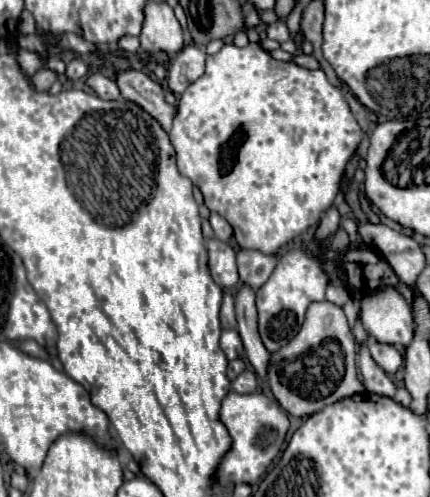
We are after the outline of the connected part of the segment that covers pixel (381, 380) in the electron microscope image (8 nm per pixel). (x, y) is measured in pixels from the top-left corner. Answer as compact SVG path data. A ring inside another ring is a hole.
M368 339L358 347L358 367L362 373L362 381L370 393L378 393L378 395L386 395L386 397L396 395L396 383L372 359L372 355L368 351Z

